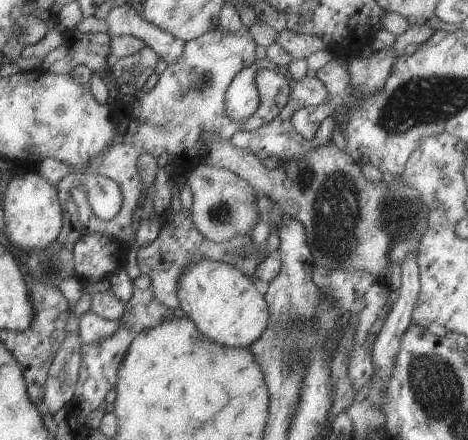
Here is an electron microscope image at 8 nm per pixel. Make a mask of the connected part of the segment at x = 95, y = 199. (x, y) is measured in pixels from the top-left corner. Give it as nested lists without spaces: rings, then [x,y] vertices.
[[[69,172],[56,183],[61,200],[69,197],[69,191],[79,187],[87,192],[90,209],[97,217],[108,221],[121,209],[122,194],[117,182],[93,172]]]

